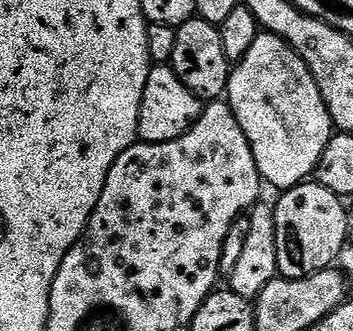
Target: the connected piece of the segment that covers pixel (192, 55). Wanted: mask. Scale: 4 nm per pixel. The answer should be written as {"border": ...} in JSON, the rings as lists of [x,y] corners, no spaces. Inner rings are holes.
{"border":[[[193,17],[177,29],[165,24],[150,23],[147,27],[147,43],[152,63],[169,63],[176,76],[204,103],[222,99],[227,92],[227,81],[231,78],[233,63],[225,56],[221,45],[221,32],[218,26]]]}

